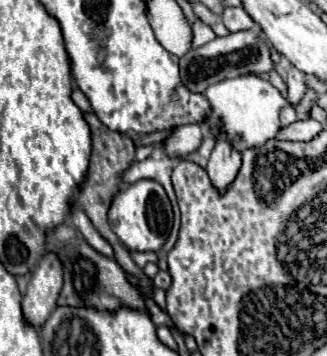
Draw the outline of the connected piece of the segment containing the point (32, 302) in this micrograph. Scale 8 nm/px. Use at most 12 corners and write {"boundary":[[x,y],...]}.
{"boundary":[[55,254],[41,258],[23,296],[23,318],[43,326],[63,286]]}

